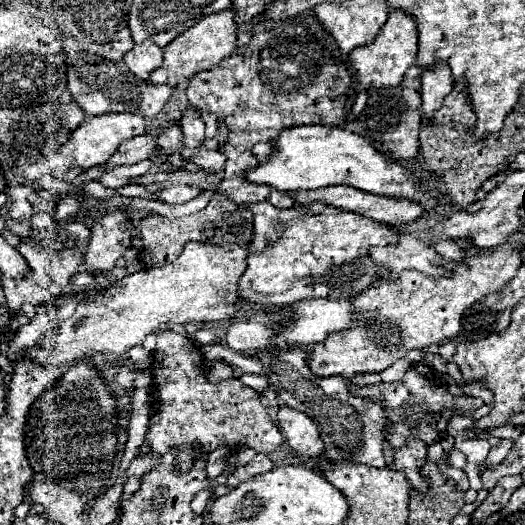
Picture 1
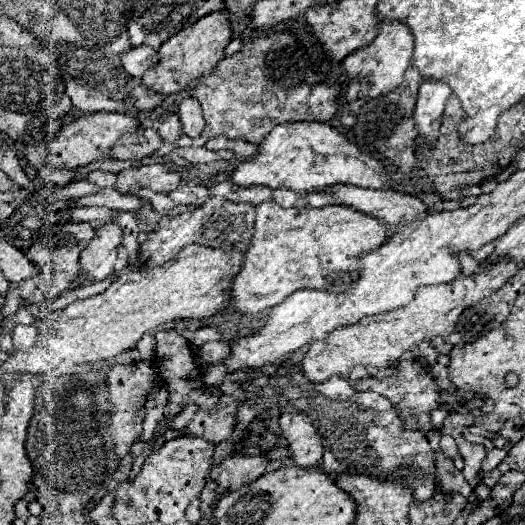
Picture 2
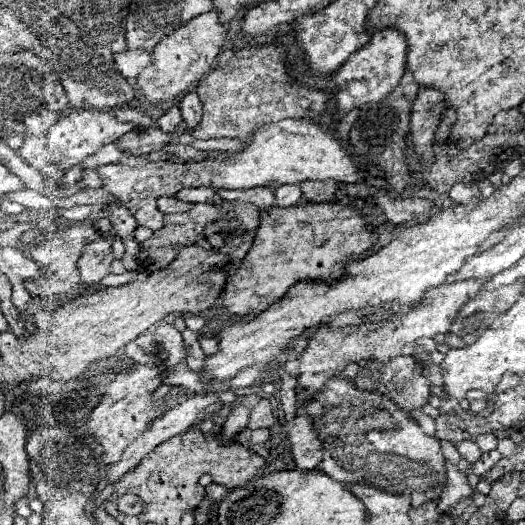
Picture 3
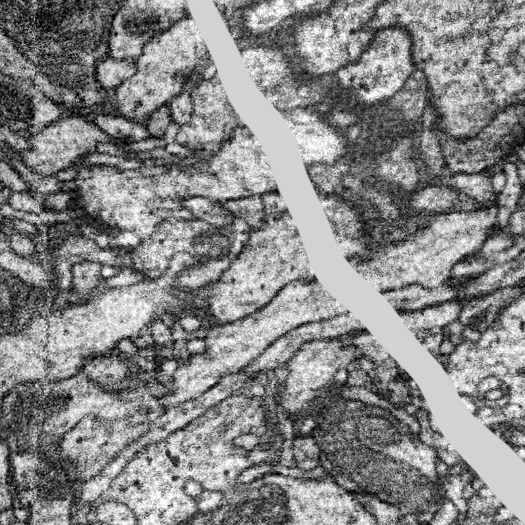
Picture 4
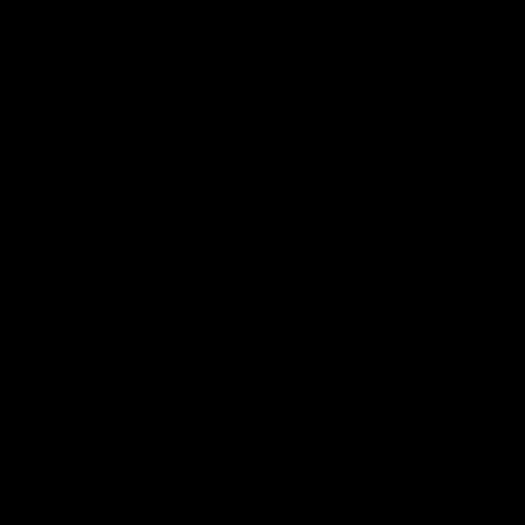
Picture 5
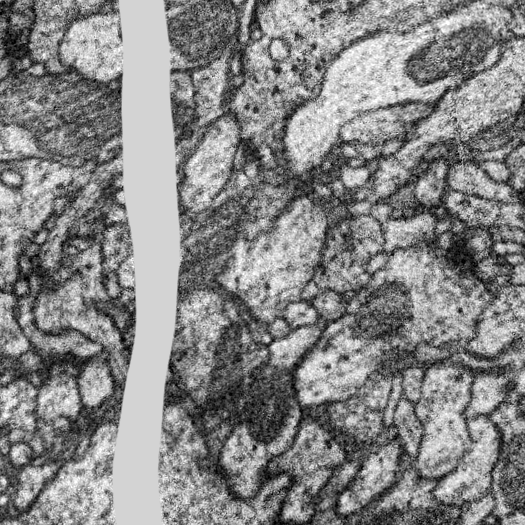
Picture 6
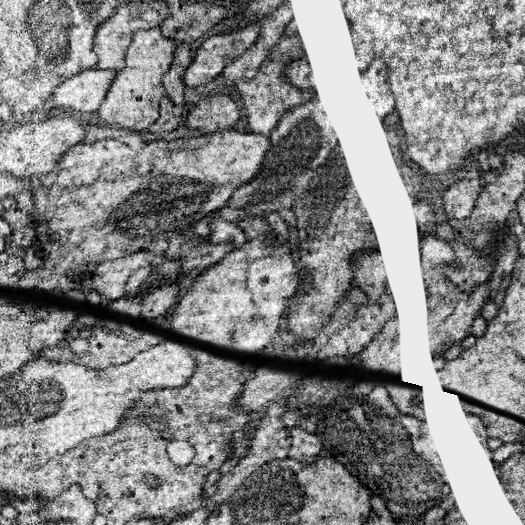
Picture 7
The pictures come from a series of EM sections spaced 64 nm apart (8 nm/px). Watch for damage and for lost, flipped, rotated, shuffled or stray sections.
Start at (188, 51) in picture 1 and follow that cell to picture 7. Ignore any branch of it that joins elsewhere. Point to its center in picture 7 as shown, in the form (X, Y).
(134, 99)

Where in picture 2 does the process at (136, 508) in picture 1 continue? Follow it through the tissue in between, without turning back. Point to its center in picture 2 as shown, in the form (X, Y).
(176, 474)

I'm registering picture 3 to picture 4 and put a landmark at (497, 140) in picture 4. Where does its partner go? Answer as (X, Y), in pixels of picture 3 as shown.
(483, 149)

